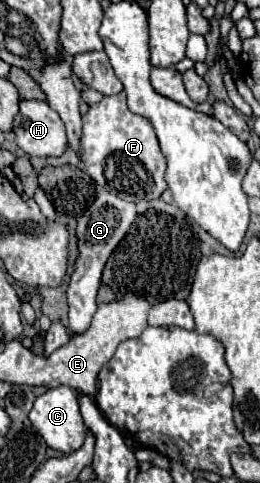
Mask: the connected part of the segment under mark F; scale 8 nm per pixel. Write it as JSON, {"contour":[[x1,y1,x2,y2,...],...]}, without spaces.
{"contour":[[126,92,104,96,98,104,90,106,82,116,82,162,86,174,90,174,100,186,118,194,128,202,150,202,160,198,168,188,164,180,166,158,158,146,152,122,144,116,130,112,126,104]]}

